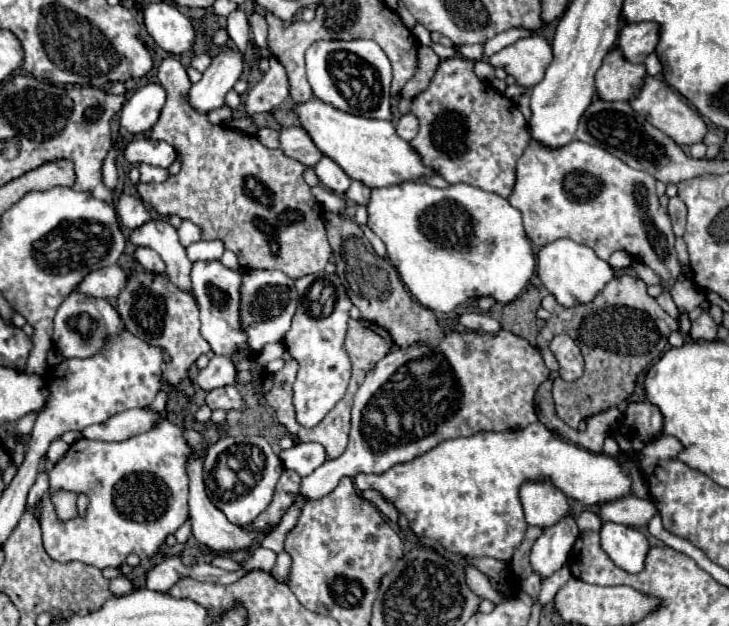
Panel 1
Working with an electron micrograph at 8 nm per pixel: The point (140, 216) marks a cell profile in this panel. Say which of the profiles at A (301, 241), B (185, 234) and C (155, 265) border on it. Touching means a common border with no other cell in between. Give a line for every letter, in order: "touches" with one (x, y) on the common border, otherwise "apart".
A: touches (145, 204)
B: apart
C: apart

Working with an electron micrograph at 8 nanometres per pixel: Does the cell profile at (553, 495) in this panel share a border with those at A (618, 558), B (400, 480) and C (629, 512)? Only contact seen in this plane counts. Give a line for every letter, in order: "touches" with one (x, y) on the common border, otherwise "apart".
A: apart
B: touches (536, 479)
C: apart

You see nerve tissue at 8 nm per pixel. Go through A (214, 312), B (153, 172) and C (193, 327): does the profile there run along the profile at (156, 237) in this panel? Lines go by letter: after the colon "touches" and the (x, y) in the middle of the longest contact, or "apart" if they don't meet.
A: touches (190, 279)
B: apart
C: touches (176, 286)

